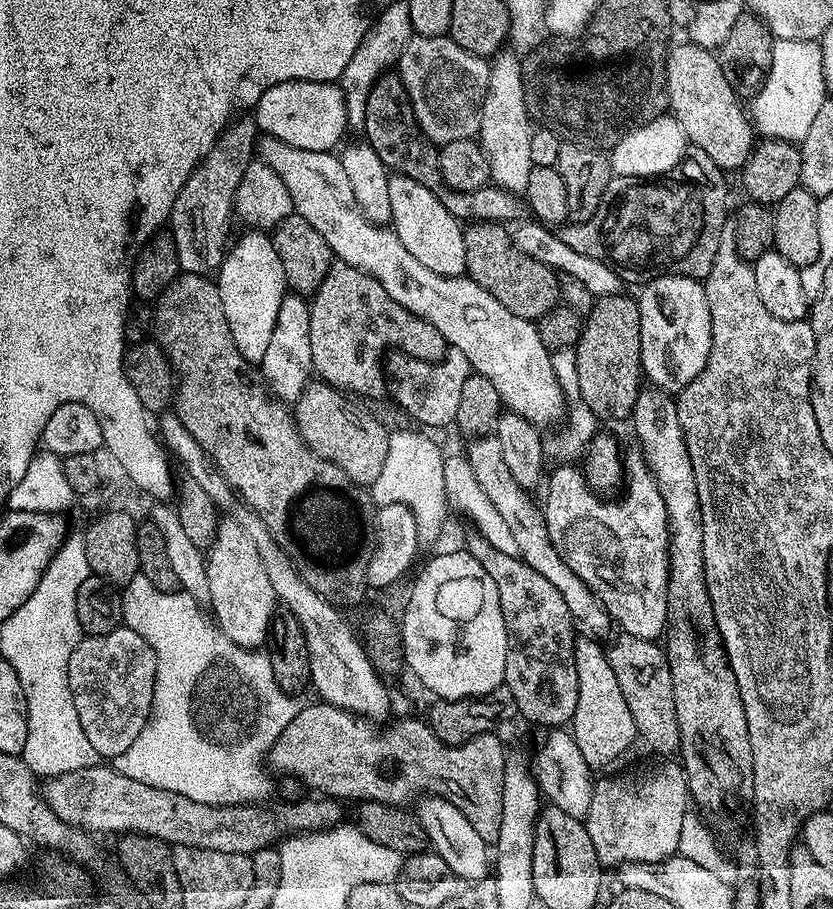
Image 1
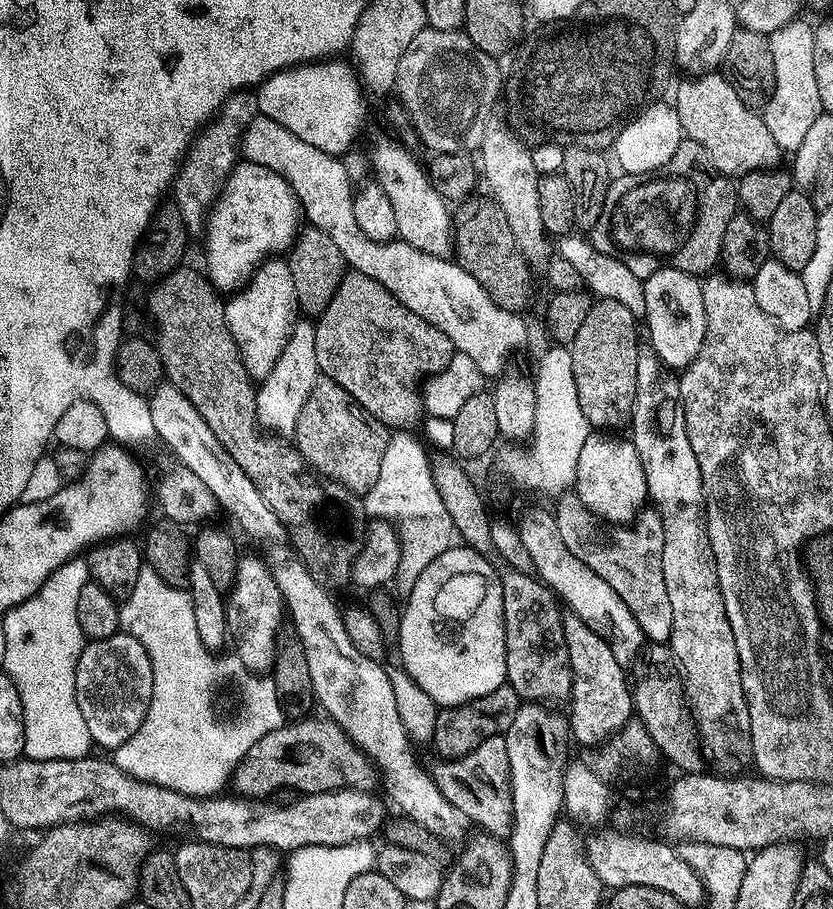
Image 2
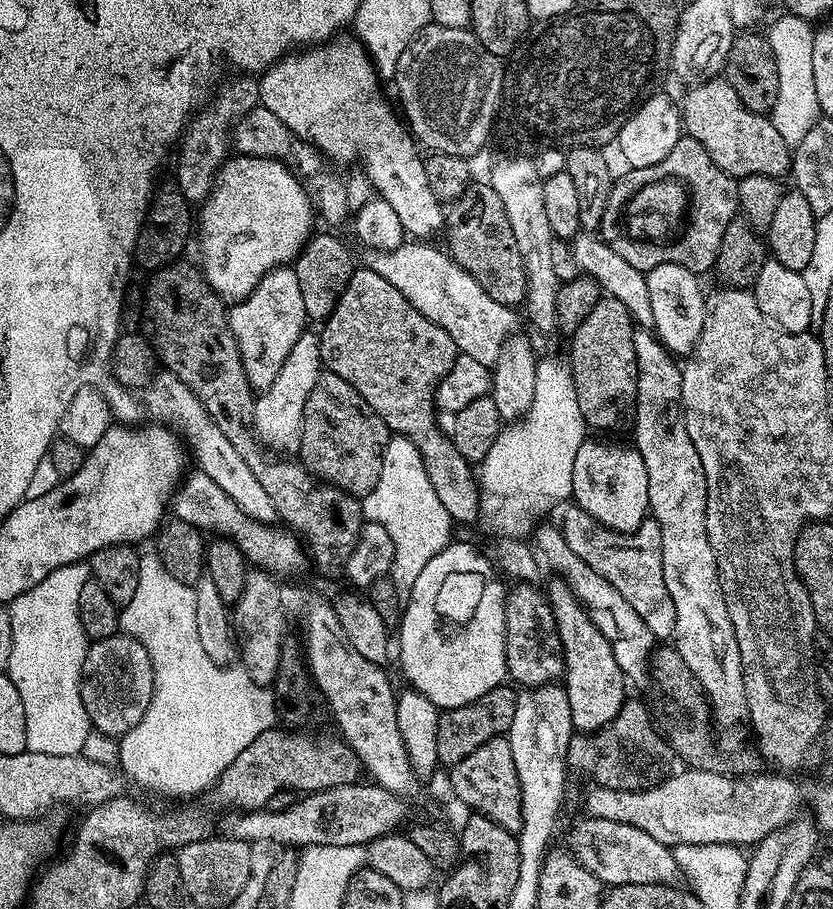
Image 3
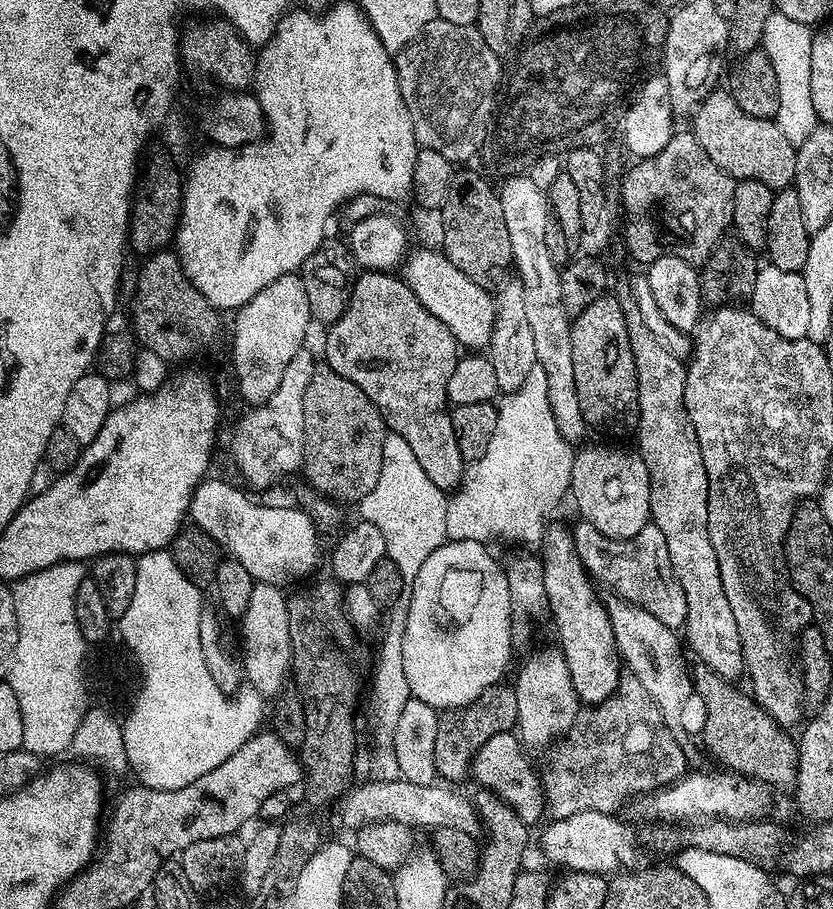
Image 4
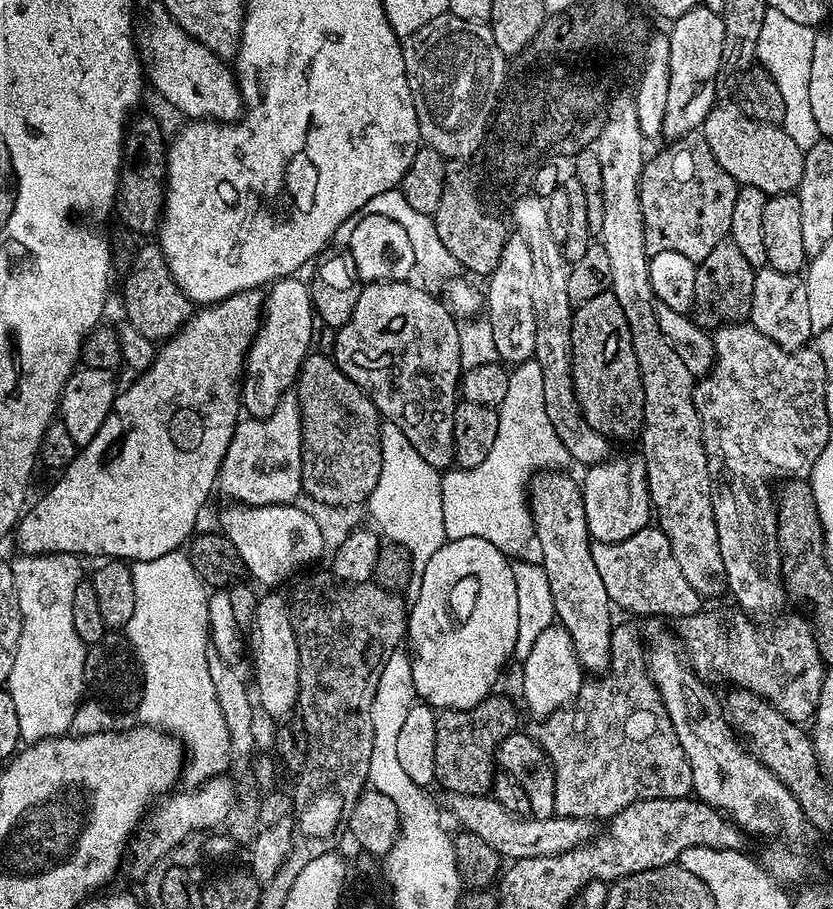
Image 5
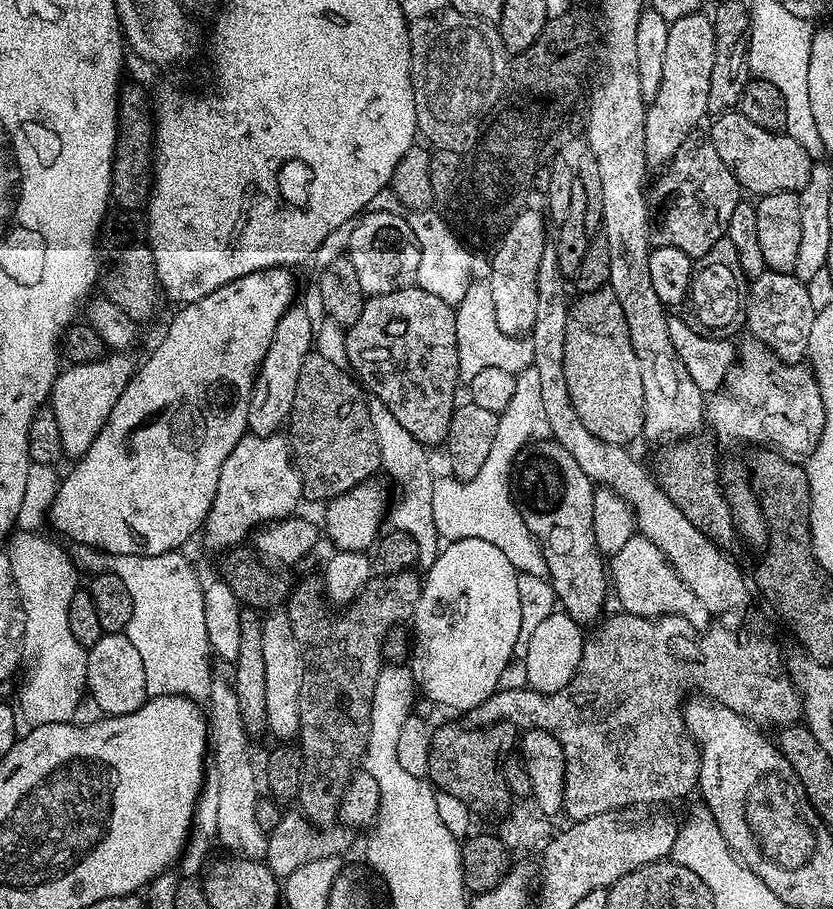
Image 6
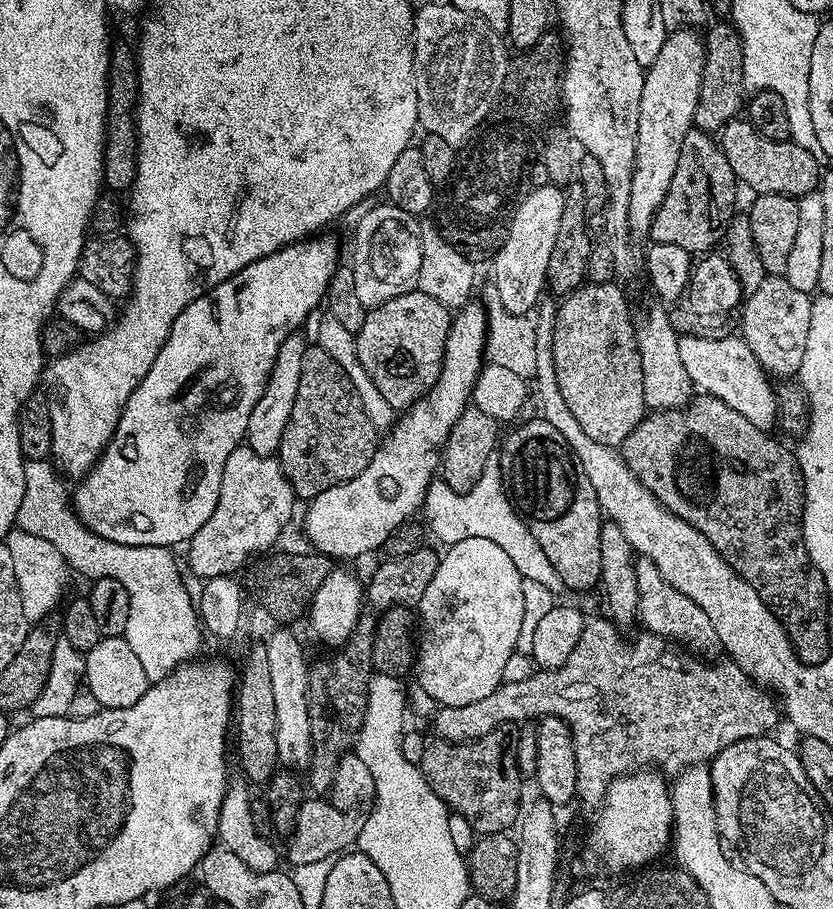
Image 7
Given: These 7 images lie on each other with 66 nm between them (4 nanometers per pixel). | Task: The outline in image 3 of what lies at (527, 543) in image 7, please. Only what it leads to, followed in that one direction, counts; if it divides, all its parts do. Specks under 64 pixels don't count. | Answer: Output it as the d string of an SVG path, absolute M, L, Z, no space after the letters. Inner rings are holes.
M554 357L537 359L534 398L522 422L501 427L490 454L478 464L478 487L480 490L479 523L485 524L490 531L515 540L531 537L534 529L545 519L544 516L555 504L563 505L572 495L574 458L578 448L586 439L584 415L578 406L576 387L572 381L569 365Z

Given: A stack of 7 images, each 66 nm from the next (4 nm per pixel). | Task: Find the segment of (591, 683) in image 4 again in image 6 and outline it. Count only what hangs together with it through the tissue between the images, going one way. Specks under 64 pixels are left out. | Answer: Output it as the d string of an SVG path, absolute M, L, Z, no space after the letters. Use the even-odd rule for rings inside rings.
M541 439L523 453L514 480L515 499L530 534L540 543L548 567L547 579L556 591L559 607L581 626L595 625L601 619L604 591L610 588L605 557L595 544L593 493L590 477L582 474L582 466L555 440Z

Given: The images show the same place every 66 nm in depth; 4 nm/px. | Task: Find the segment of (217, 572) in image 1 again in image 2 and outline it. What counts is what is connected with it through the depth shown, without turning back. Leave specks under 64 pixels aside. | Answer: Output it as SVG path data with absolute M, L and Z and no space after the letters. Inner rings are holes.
M241 555L236 561L236 577L226 593L226 618L231 643L241 660L253 670L271 669L274 662L276 631L285 619L286 611L282 594L265 561L259 556Z

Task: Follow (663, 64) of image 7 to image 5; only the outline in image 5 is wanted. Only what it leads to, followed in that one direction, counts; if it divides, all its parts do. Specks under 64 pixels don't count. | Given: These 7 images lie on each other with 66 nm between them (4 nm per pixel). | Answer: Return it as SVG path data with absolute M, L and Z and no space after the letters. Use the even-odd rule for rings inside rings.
M691 8L682 18L671 21L672 32L667 33L670 42L670 90L666 94L666 112L662 114L662 136L671 142L687 132L697 131L703 125L710 110L718 103L716 84L720 80L722 38L726 38L724 17L712 8Z

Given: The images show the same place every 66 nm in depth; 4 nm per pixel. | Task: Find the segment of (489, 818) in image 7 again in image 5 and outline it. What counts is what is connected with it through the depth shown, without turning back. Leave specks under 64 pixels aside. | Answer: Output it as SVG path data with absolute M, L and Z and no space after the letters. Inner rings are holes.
M489 694L482 702L472 708L446 708L436 717L434 730L434 770L435 783L441 784L448 794L466 794L482 796L493 791L492 771L497 771L496 751L510 733L517 731L514 700L499 694Z

